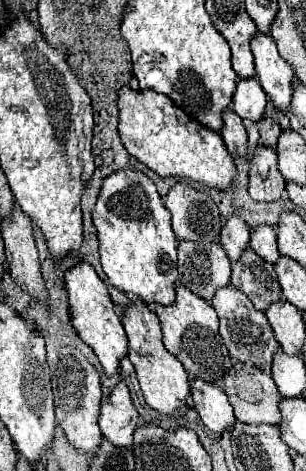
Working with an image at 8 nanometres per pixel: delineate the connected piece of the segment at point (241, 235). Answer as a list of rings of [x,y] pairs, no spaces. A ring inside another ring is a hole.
[[[239,216],[227,218],[225,226],[221,228],[219,240],[231,260],[239,260],[241,252],[249,246],[249,234],[251,234],[251,230],[243,222],[243,218],[239,218]]]

